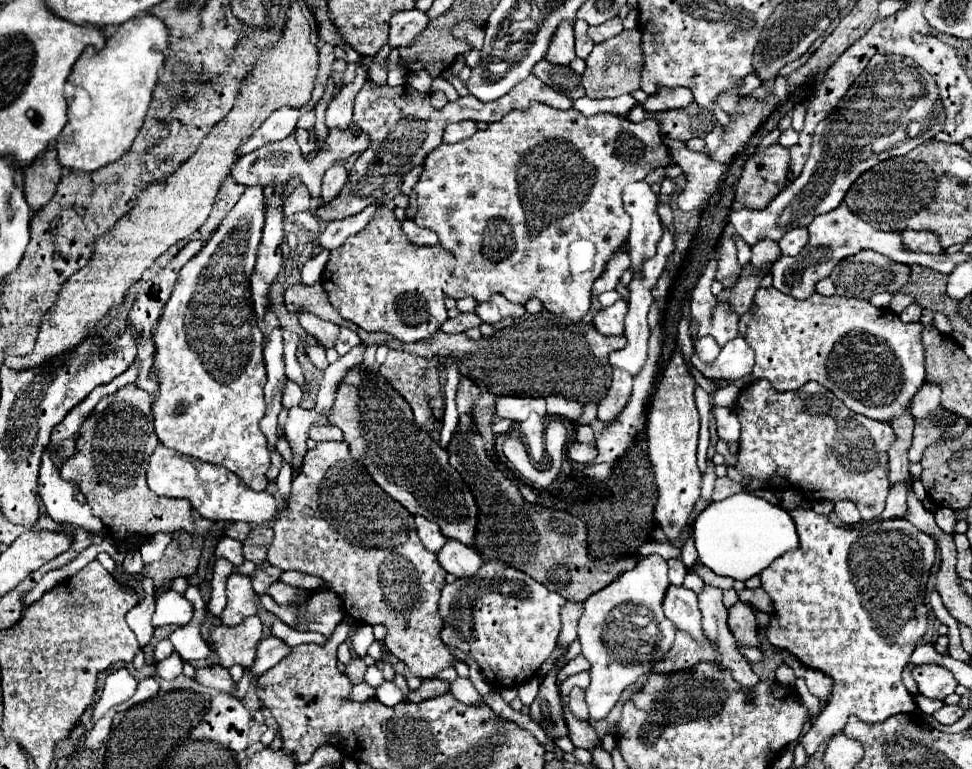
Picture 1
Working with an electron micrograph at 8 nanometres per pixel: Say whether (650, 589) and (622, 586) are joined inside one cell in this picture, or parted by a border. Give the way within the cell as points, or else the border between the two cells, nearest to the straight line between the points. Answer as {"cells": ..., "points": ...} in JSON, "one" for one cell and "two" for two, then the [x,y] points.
{"cells":"one","points":[[636,585]]}

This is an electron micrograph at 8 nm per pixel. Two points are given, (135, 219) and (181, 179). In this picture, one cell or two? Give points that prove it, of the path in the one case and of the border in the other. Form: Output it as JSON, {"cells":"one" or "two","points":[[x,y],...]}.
{"cells":"one","points":[[153,216]]}

